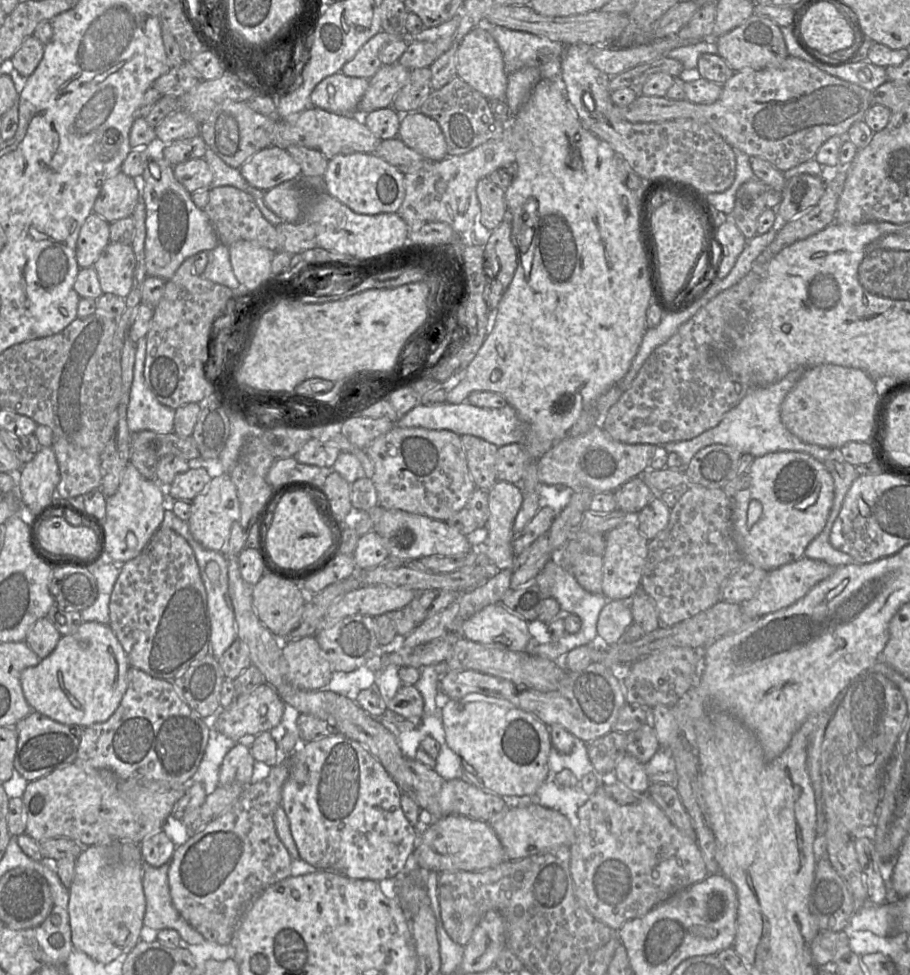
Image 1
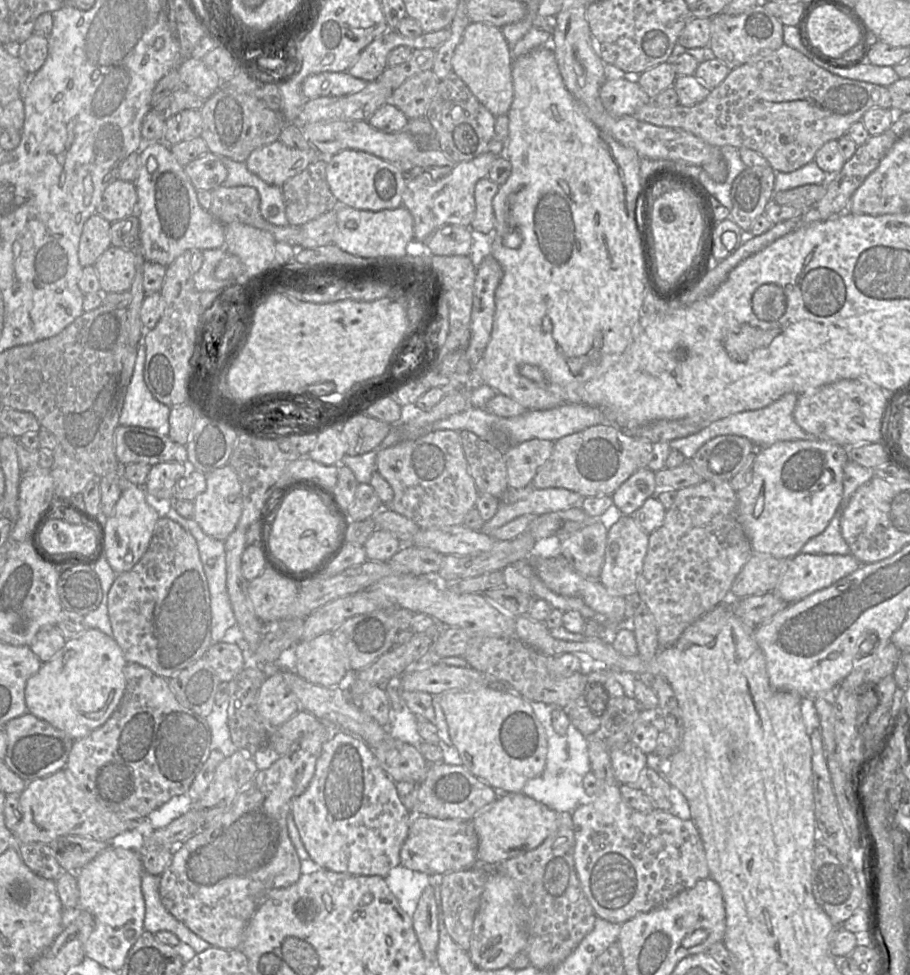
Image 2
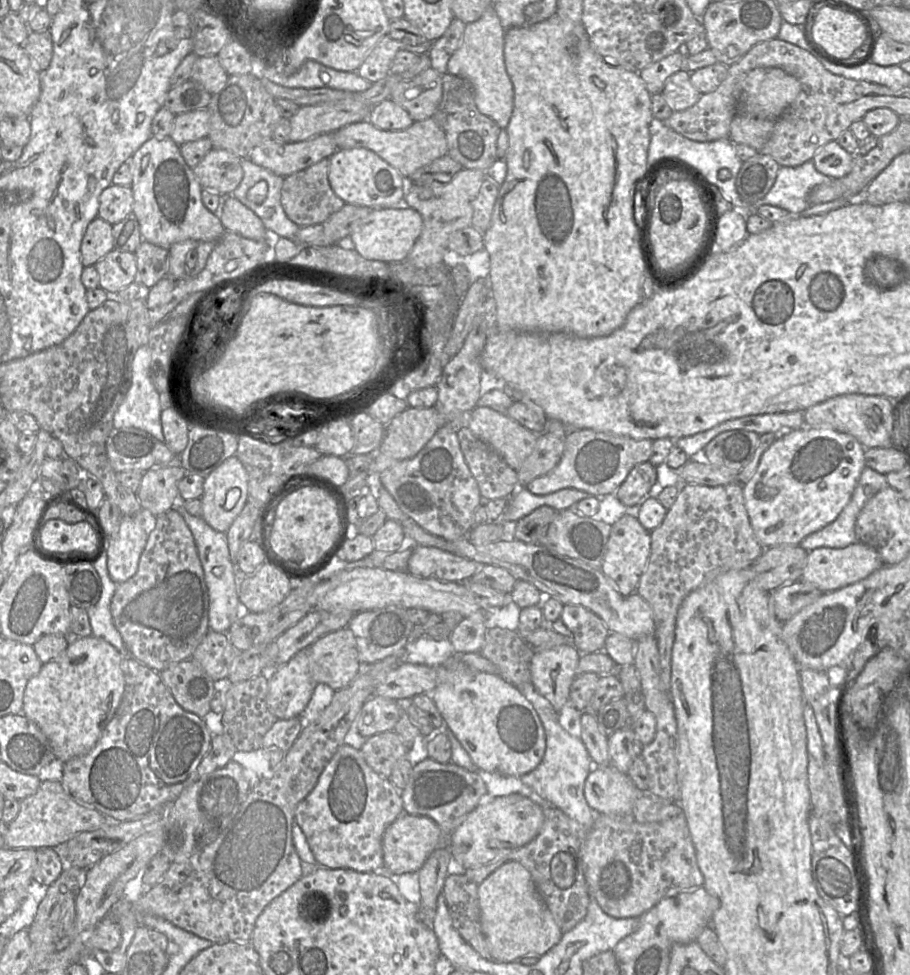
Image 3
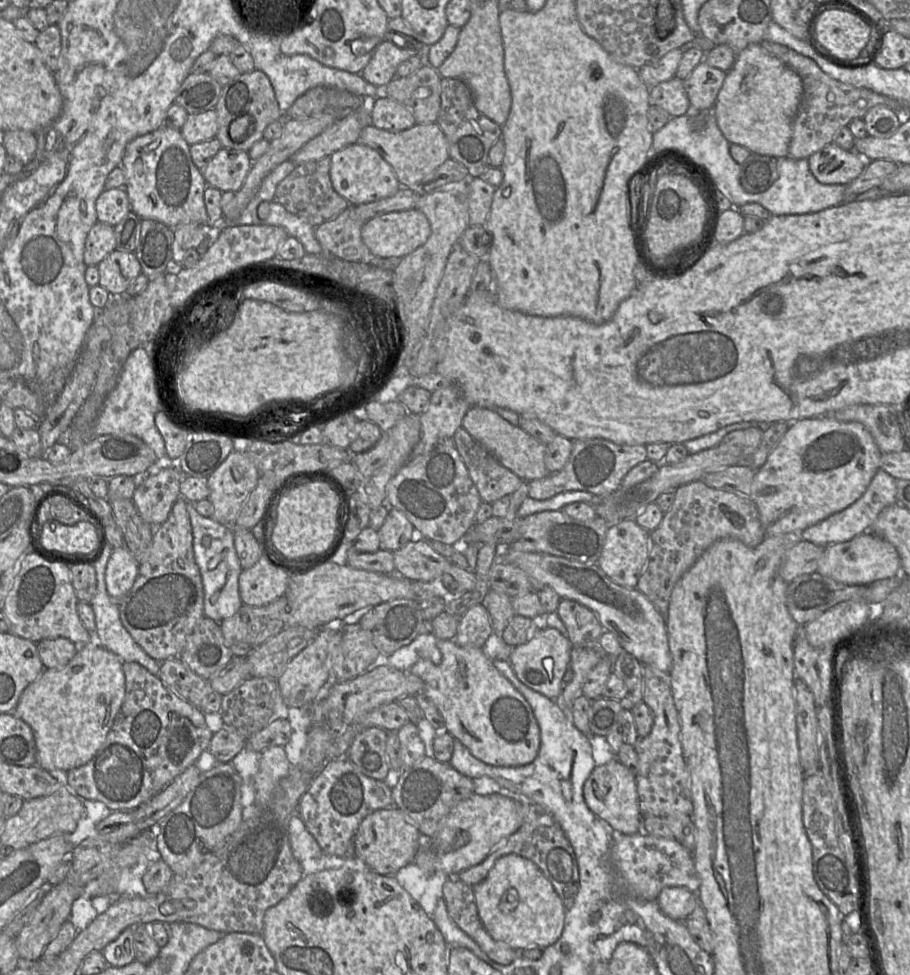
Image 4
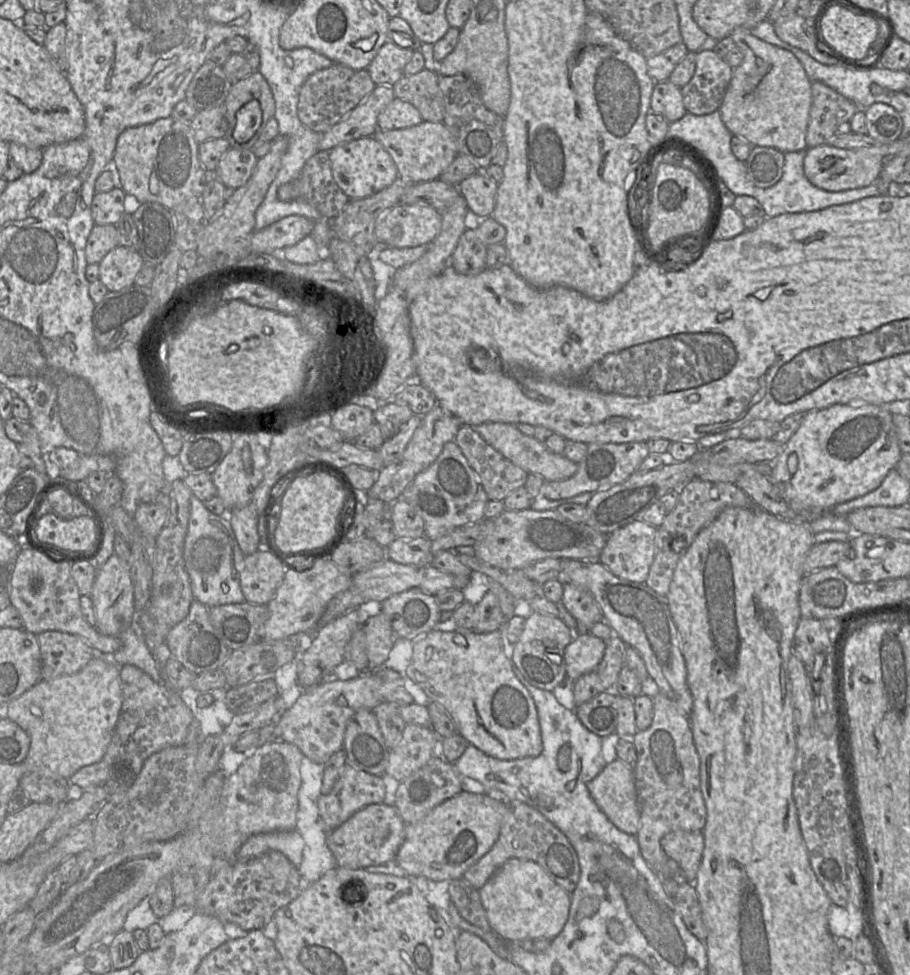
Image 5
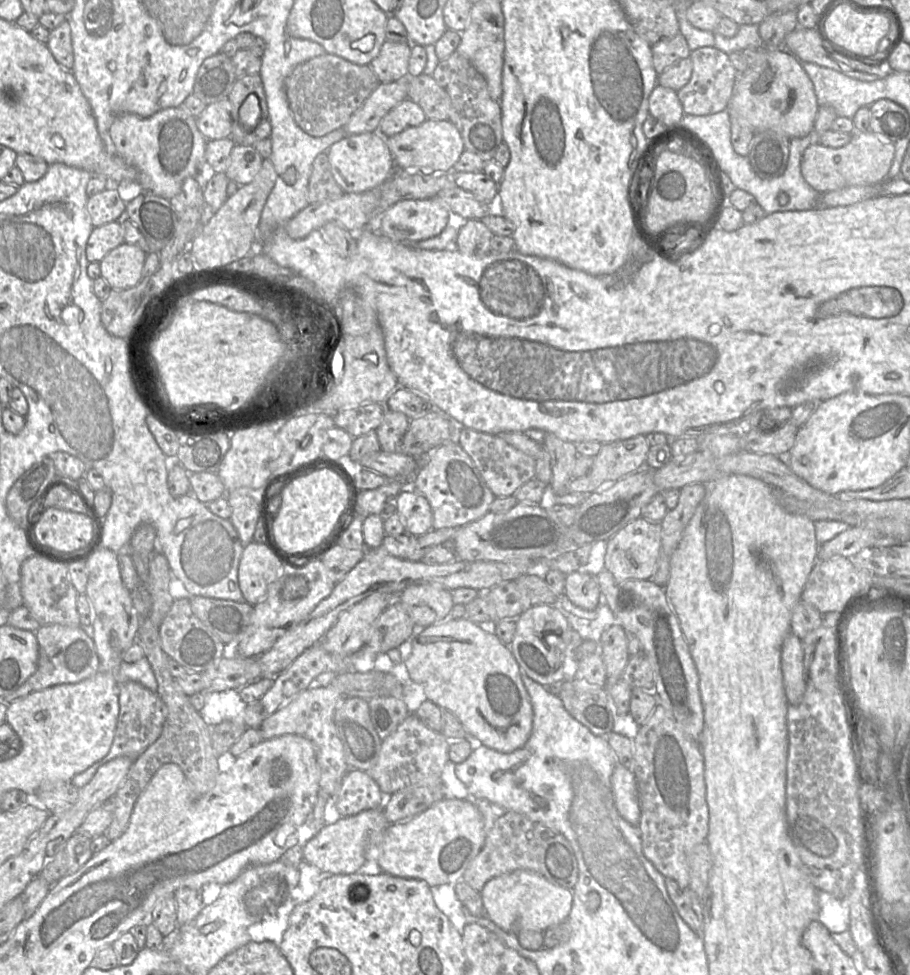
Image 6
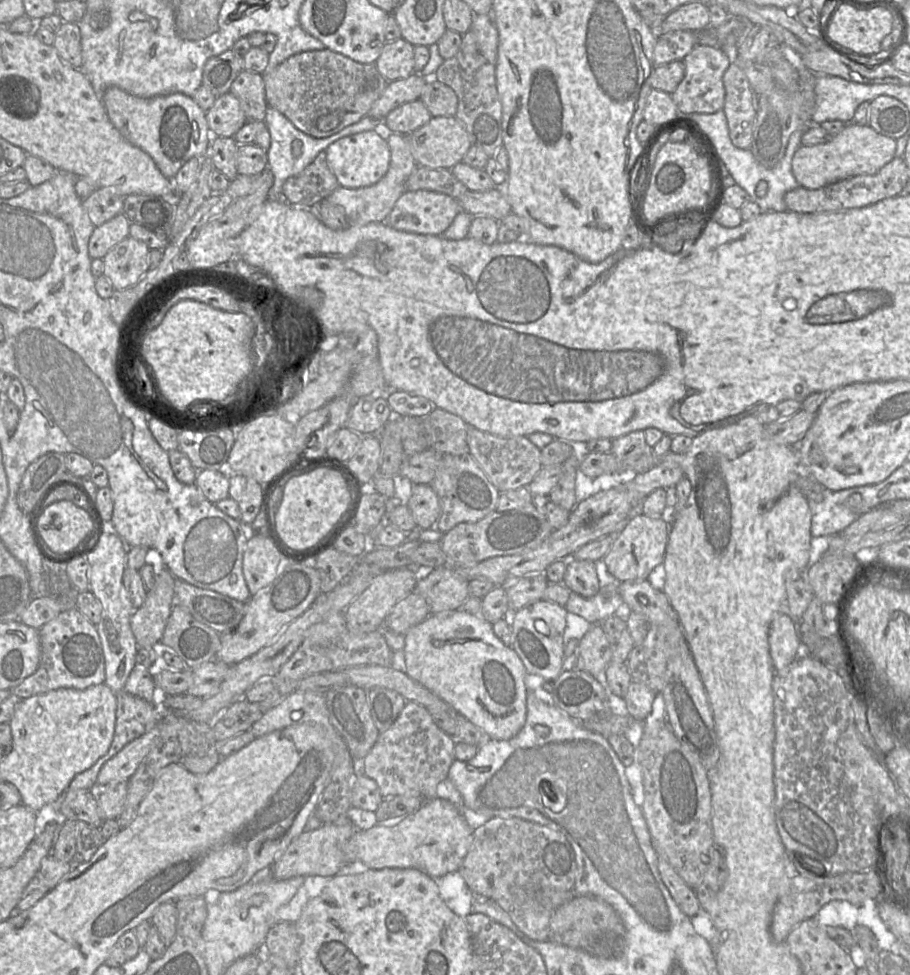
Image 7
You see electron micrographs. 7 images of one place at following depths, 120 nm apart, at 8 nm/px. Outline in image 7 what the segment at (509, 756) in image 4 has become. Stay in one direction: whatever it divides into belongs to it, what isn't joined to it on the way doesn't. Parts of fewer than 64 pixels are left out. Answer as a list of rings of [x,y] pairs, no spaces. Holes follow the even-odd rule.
[[[462,609],[443,611],[431,614],[419,624],[411,627],[404,634],[404,636],[405,640],[403,651],[405,657],[405,673],[410,678],[420,683],[422,686],[440,697],[458,714],[462,715],[474,725],[483,730],[490,737],[490,739],[508,740],[514,737],[521,730],[526,718],[527,689],[525,686],[525,676],[527,674],[527,671],[515,650],[512,647],[504,645],[503,642],[494,634],[492,623],[488,622],[480,615],[474,615]]]

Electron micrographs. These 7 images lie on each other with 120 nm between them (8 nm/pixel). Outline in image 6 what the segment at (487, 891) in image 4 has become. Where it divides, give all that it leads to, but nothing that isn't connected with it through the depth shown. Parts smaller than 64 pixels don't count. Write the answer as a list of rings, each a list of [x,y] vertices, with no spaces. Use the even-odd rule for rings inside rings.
[[[515,870],[490,879],[480,891],[486,916],[506,932],[522,930],[544,932],[567,921],[573,901],[572,890],[549,882],[531,870]]]

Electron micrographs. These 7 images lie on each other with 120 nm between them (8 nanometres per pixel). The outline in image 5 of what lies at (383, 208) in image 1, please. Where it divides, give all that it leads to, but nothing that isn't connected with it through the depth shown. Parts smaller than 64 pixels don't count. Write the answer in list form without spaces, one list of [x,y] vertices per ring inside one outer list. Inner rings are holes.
[[[373,136],[362,137],[332,148],[329,159],[334,181],[349,199],[370,197],[389,187],[398,178],[391,156]]]

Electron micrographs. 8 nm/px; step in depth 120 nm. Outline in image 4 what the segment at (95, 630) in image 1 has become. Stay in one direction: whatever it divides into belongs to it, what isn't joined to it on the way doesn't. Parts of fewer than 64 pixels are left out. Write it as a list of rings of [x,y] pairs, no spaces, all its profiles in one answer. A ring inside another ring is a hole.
[[[97,641],[79,646],[73,659],[62,668],[44,669],[21,693],[13,714],[32,729],[36,745],[36,765],[50,772],[66,772],[89,762],[102,746],[125,698],[123,660]]]

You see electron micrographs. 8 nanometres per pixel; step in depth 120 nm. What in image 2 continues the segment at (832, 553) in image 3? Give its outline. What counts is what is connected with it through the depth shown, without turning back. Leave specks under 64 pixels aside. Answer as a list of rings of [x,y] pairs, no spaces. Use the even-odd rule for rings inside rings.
[[[802,554],[790,558],[785,573],[779,581],[775,591],[786,603],[792,604],[827,588],[840,579],[852,574],[861,567],[862,563],[852,554]]]

